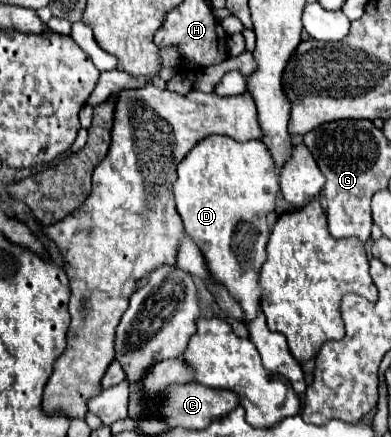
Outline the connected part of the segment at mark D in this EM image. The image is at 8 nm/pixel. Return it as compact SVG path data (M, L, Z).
M211 135L205 137L201 143L189 151L189 155L177 167L179 179L173 187L175 207L185 223L185 233L197 243L199 251L205 255L205 263L209 263L209 273L221 283L229 287L233 299L239 299L241 309L245 309L245 319L253 319L257 315L259 301L261 301L261 283L259 273L261 265L267 259L267 239L269 239L269 223L267 215L275 209L275 197L279 191L279 175L277 167L273 167L273 157L269 149L257 141L235 141L225 135Z

